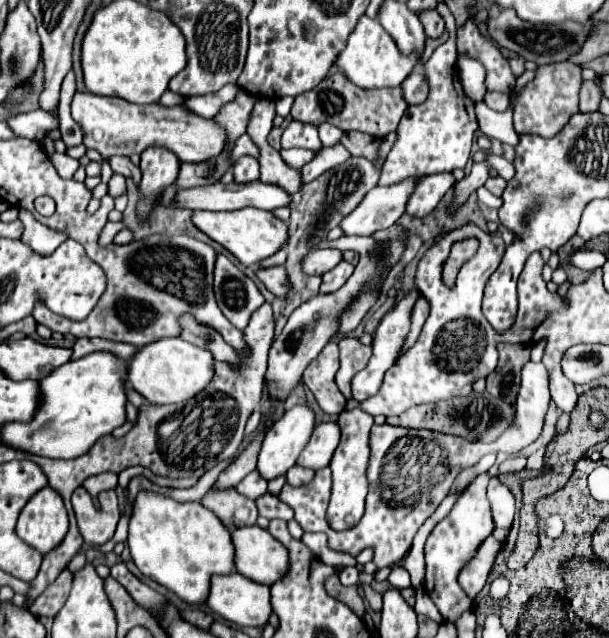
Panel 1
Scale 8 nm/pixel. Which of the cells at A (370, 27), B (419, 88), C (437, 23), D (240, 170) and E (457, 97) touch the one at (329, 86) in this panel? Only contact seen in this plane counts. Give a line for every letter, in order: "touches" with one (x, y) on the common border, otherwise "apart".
A: touches (363, 87)
B: touches (404, 96)
C: apart
D: apart
E: touches (402, 116)

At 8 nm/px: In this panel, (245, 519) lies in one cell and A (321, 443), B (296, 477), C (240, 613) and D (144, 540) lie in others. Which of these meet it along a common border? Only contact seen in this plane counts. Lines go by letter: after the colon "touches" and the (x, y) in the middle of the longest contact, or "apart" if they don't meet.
A: apart
B: apart
C: apart
D: touches (214, 515)

